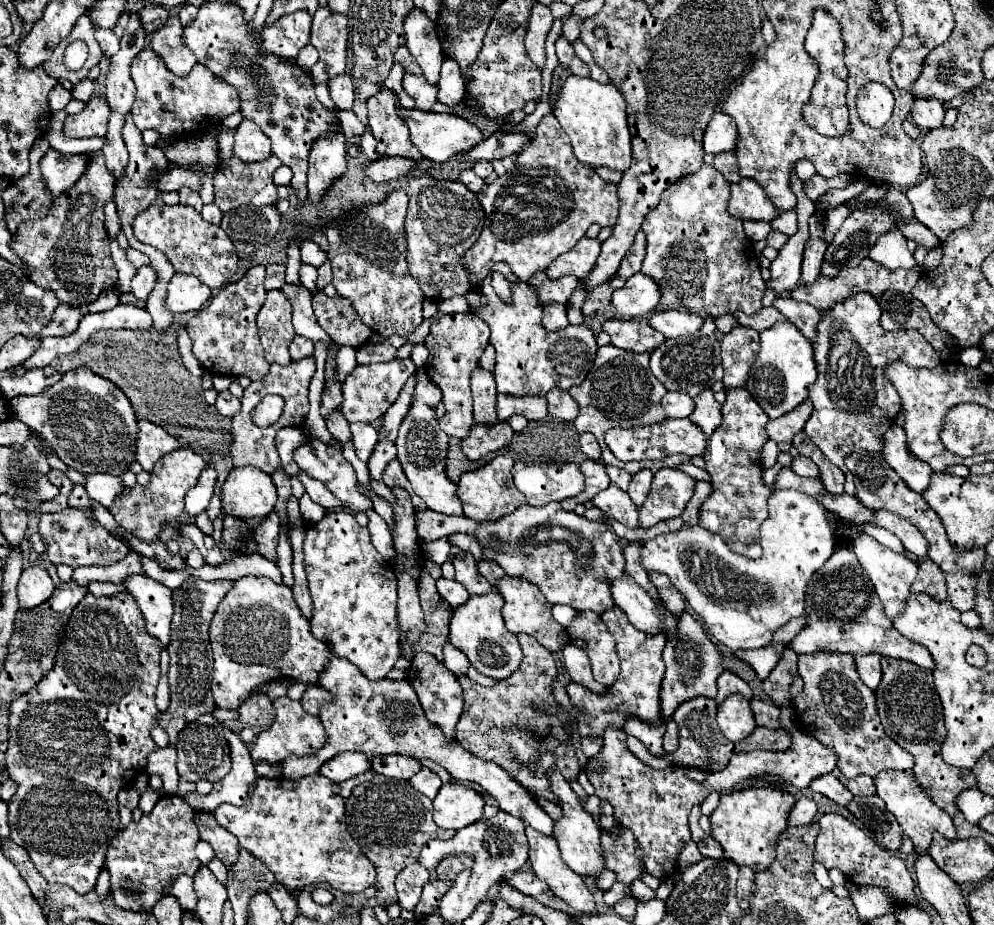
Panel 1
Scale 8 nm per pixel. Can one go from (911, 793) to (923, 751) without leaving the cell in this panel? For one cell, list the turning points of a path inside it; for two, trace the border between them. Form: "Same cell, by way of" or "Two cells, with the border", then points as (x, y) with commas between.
Two cells, with the border (912, 772), (918, 785), (924, 788), (926, 795), (953, 818)

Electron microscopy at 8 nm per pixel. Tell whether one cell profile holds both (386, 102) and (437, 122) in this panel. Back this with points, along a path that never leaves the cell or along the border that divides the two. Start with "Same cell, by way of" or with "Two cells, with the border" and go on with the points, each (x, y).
Two cells, with the border (398, 99), (396, 107), (399, 109), (399, 114), (403, 120), (408, 124), (410, 141), (418, 148), (423, 158)

